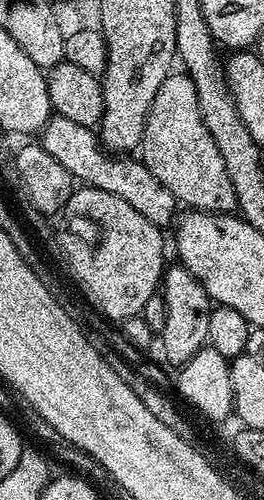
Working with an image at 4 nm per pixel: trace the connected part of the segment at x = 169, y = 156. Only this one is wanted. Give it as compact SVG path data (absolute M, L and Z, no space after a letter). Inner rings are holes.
M171 72L156 91L156 100L152 100L152 108L144 124L140 161L146 165L148 172L152 172L152 176L156 176L156 180L160 180L160 184L164 184L164 188L168 188L168 192L172 192L172 196L183 207L208 210L212 214L228 214L237 207L230 173L228 168L224 168L224 156L220 156L220 148L216 148L216 140L212 140L212 132L208 132L202 119L196 84L185 72Z

